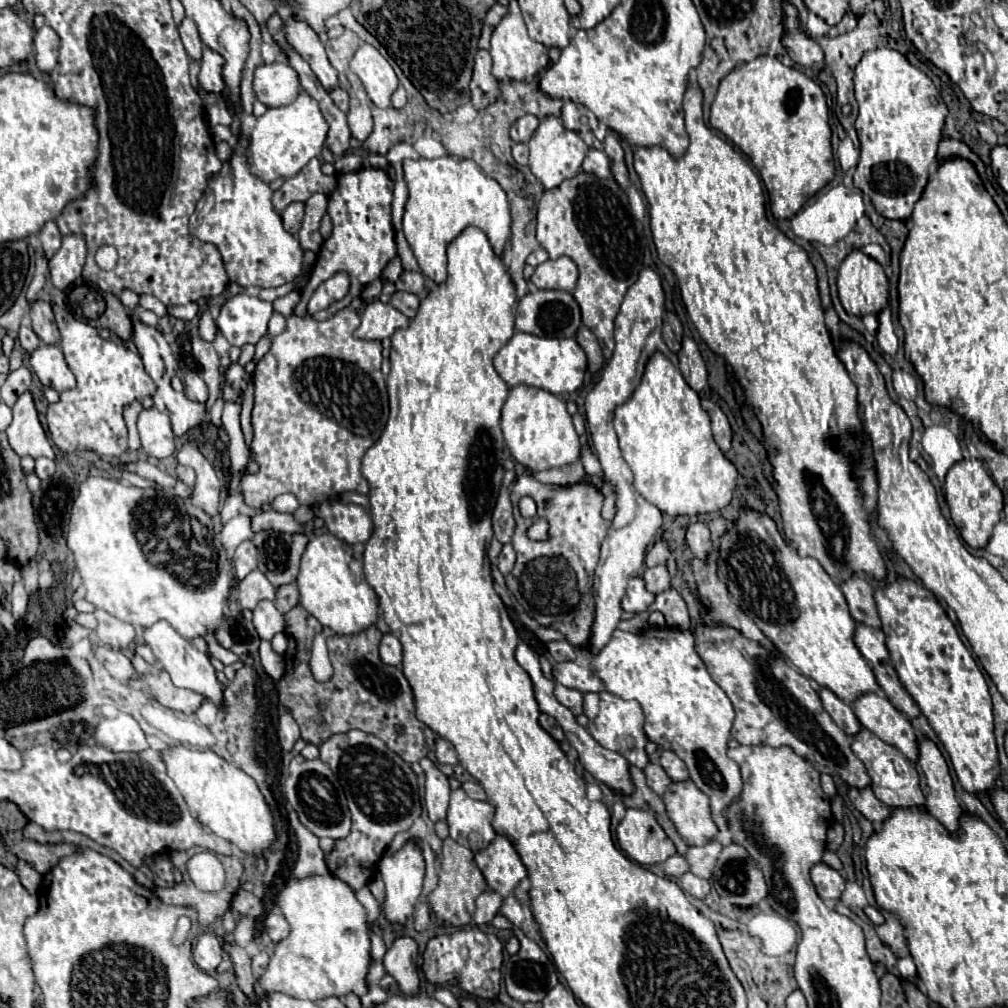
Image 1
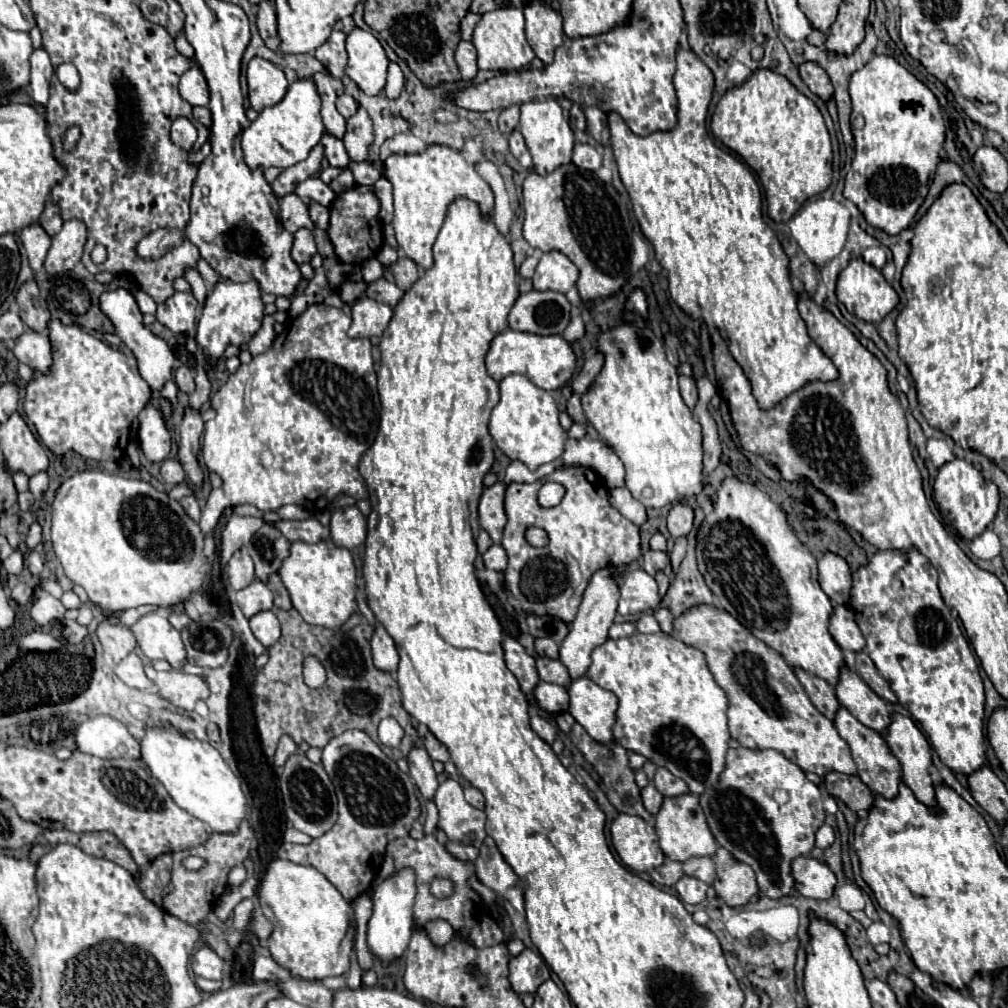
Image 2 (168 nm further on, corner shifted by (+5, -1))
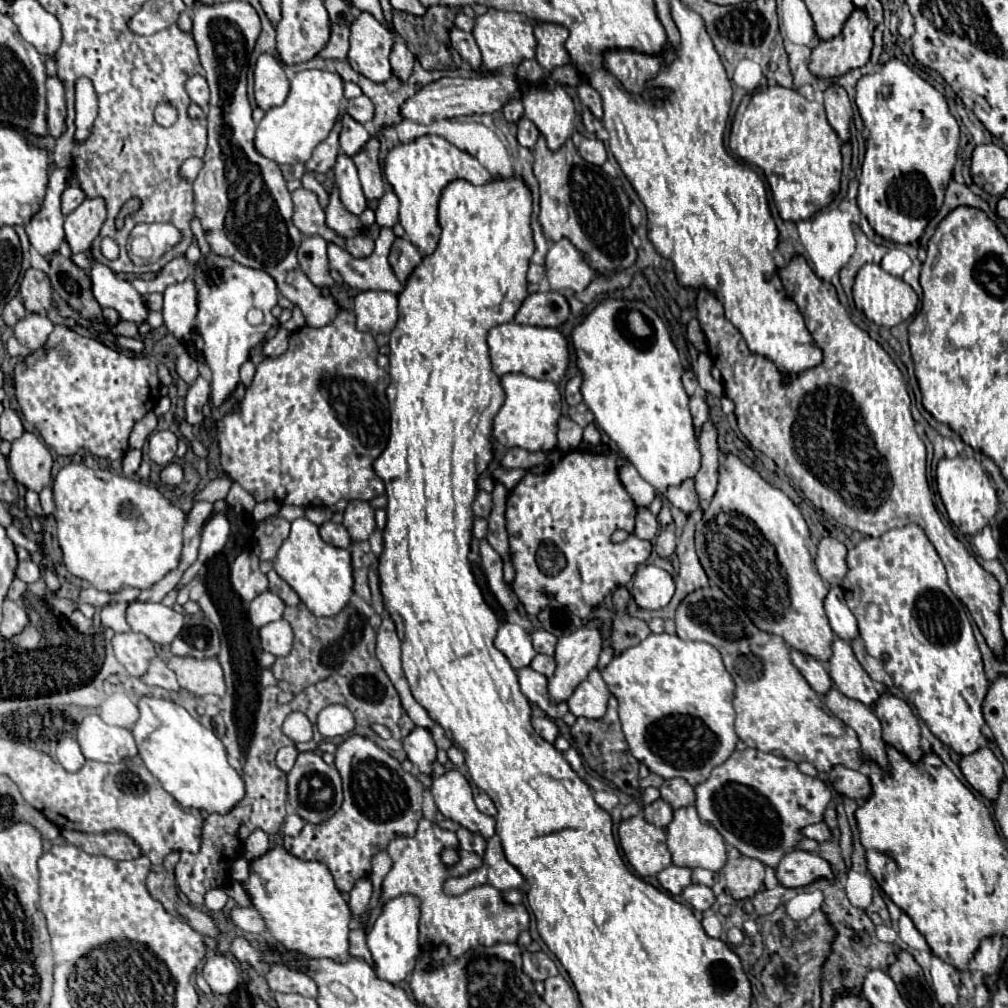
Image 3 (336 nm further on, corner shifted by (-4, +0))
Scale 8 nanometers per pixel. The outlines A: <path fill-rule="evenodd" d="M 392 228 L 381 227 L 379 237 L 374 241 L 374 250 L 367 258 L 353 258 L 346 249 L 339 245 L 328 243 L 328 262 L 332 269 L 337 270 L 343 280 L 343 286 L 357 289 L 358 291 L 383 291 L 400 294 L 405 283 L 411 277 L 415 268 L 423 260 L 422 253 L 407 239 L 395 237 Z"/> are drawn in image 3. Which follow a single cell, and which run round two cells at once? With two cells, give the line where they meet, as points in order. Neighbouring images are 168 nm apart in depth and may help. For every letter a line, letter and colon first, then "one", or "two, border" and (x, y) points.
A: two, border (396, 238), (391, 244), (387, 261), (394, 275), (404, 284)

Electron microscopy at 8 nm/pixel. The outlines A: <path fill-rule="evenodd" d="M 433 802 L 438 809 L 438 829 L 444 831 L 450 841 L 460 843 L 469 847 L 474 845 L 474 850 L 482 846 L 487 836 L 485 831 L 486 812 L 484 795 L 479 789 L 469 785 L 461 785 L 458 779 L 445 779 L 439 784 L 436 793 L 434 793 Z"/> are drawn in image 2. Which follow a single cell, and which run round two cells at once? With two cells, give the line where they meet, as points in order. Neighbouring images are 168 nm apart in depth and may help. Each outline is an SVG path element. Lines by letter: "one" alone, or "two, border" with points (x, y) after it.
A: two, border (464, 785), (462, 788), (463, 796), (473, 806), (483, 810)

